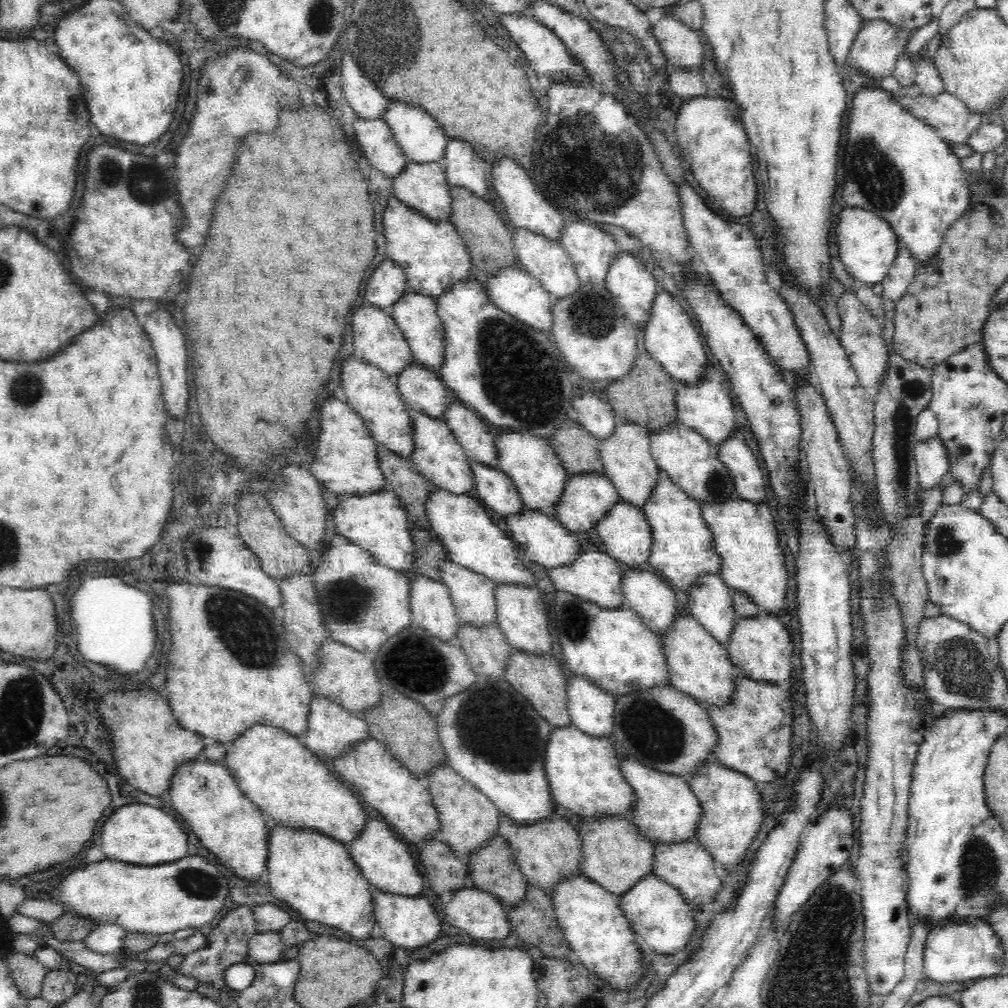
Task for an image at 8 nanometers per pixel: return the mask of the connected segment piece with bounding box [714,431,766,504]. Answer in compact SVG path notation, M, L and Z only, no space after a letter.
M736 431L714 448L718 461L731 477L736 496L755 504L764 502L764 476L744 438Z

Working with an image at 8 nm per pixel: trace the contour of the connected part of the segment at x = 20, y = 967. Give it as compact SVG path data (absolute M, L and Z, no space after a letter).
M14 952L9 957L11 975L23 999L40 998L48 968L31 956Z

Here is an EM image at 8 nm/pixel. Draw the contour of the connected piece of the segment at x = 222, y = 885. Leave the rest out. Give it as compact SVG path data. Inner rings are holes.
M187 855L162 866L122 866L106 860L86 870L74 870L58 886L50 886L48 894L53 900L64 901L68 911L90 916L95 923L114 923L129 933L159 936L210 924L230 898L230 885L217 863Z

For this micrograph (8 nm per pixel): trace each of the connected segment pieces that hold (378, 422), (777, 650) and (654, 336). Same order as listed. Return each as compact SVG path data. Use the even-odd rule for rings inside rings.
M356 355L346 356L340 364L340 382L346 392L344 399L363 420L372 439L399 456L409 458L414 450L410 413L403 407L402 399L395 389L395 377Z
M774 614L735 618L734 630L724 644L730 662L748 678L786 685L793 669L790 661L793 645L788 631Z
M658 287L647 312L647 319L643 322L642 332L648 354L662 365L674 382L693 385L702 373L706 373L708 359L700 341L700 328L692 325L686 311L665 289Z

